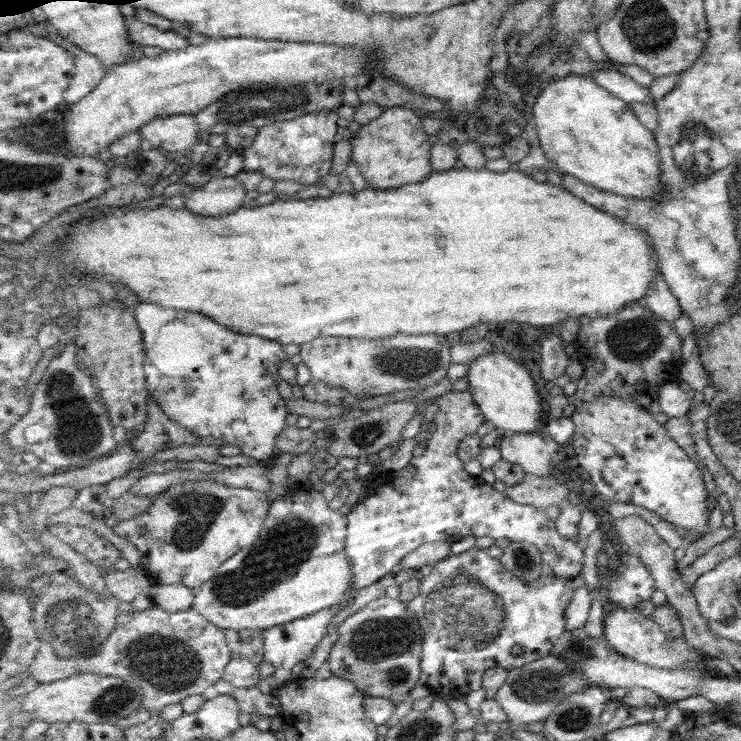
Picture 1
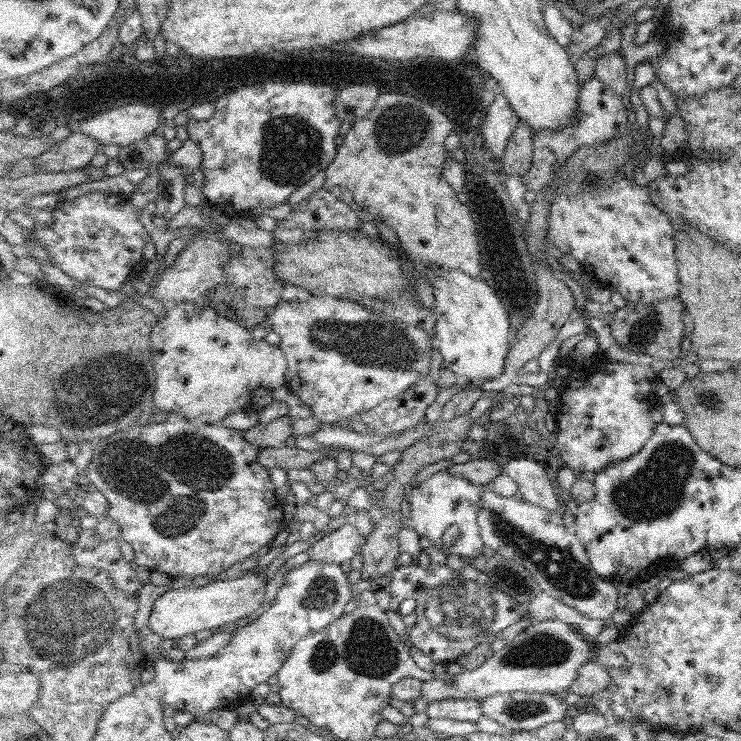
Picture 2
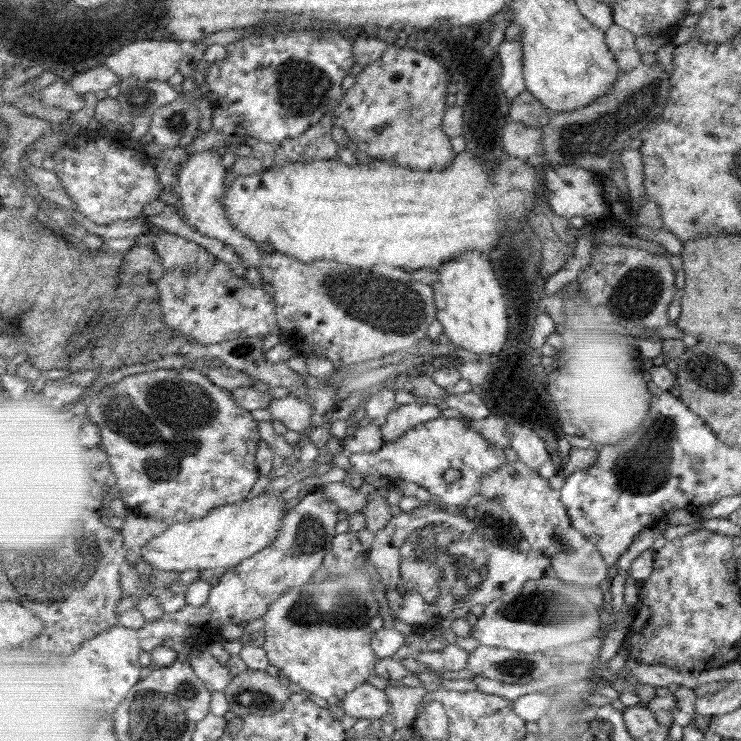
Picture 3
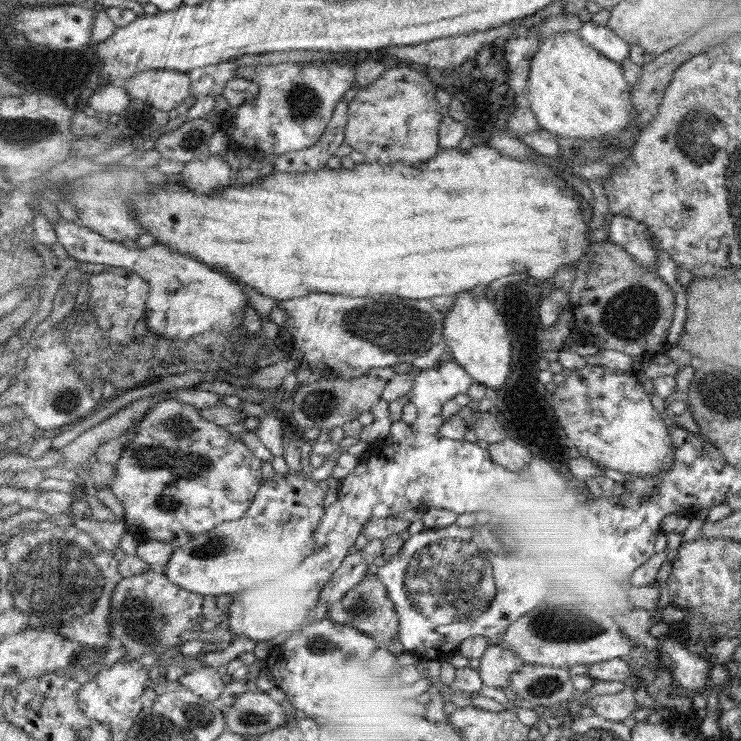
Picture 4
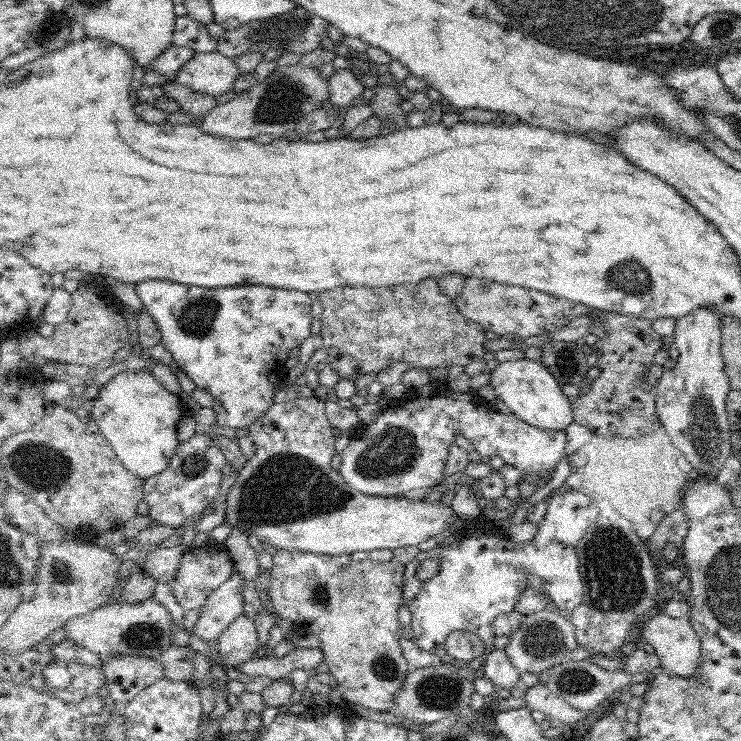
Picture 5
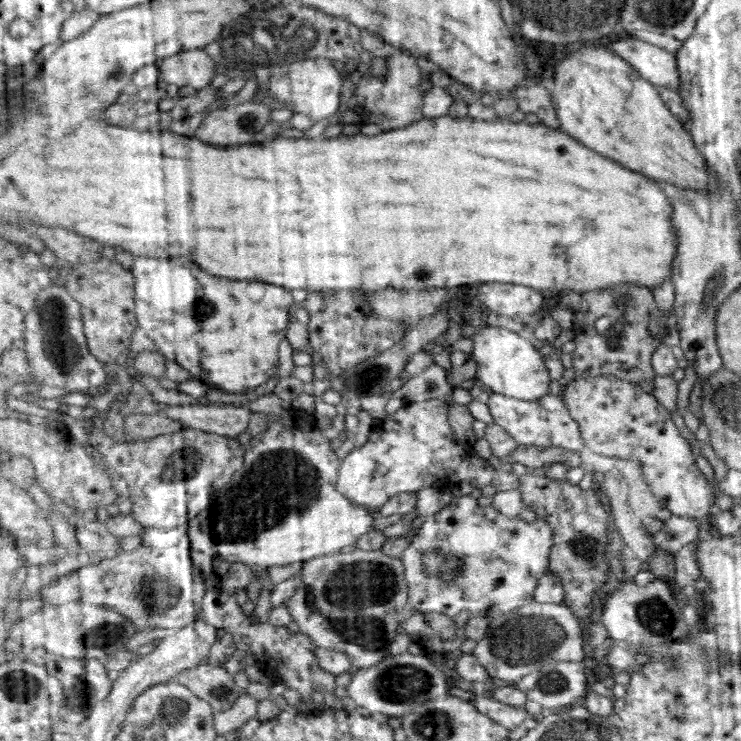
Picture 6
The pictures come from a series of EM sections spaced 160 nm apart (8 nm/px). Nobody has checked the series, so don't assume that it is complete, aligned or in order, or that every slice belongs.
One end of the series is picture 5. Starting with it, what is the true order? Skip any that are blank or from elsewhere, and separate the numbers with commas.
5, 6, 1, 4, 3, 2

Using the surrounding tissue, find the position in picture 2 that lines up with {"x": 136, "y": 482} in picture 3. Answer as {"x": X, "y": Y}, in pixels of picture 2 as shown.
{"x": 151, "y": 543}

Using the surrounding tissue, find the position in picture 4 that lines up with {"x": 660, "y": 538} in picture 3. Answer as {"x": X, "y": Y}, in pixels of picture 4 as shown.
{"x": 667, "y": 551}

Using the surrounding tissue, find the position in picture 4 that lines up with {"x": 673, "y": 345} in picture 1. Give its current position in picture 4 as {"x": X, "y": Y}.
{"x": 667, "y": 322}

